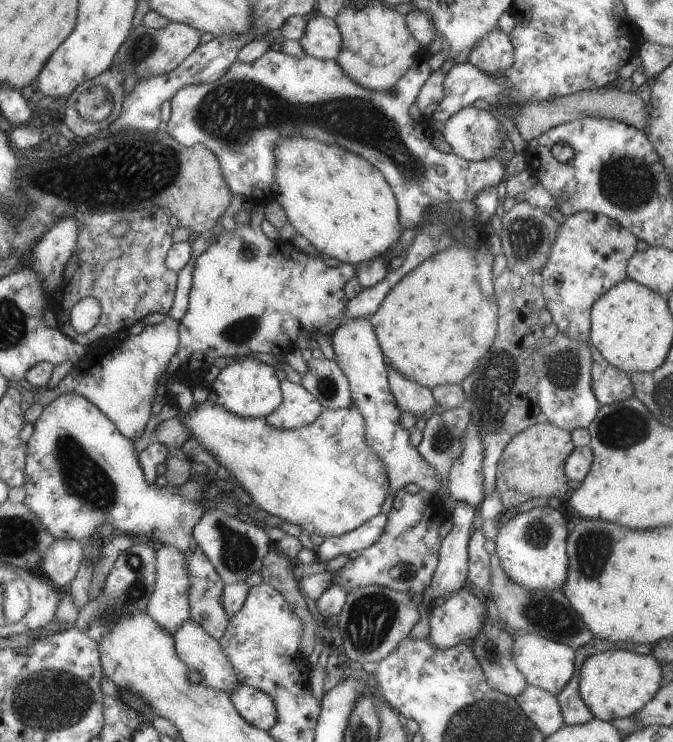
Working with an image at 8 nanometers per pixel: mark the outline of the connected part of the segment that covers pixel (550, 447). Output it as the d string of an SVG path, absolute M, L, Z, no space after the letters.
M550 421L546 424L536 423L519 432L508 442L497 462L498 472L496 474L496 486L505 508L518 506L531 498L561 498L568 492L569 478L565 474L564 462L575 449L571 439L571 432L554 426Z

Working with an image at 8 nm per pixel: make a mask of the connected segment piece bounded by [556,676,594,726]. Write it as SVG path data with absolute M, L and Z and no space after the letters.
M578 678L568 681L562 692L556 696L560 705L565 726L574 726L588 722L594 714L586 706L582 696L578 696Z

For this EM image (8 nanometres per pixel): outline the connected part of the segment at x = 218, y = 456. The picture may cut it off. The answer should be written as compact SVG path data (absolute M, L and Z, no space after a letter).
M212 400L195 403L189 413L180 412L178 416L189 430L190 438L197 440L219 462L228 476L248 492L258 508L283 521L298 524L308 535L317 534L327 539L358 528L380 513L390 492L386 466L366 444L365 420L353 403L342 409L325 409L312 424L284 430L270 426L264 416L236 416Z

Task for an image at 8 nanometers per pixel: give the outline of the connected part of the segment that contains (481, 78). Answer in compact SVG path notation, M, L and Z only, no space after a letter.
M468 61L454 64L445 75L444 98L431 120L446 122L462 108L473 105L480 98L499 95L508 86L505 76L488 76Z

